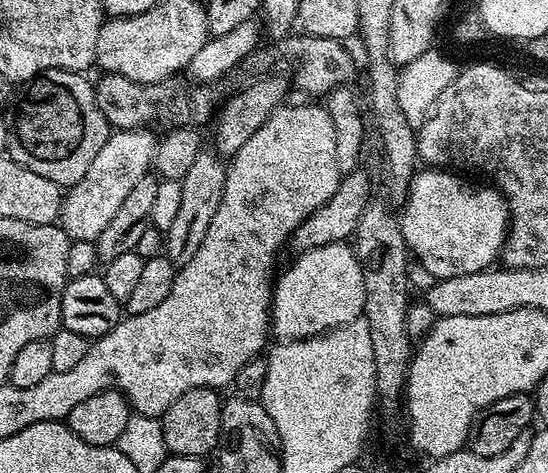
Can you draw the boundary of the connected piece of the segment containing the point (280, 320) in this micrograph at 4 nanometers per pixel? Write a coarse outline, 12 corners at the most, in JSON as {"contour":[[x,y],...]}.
{"contour":[[351,244],[299,254],[277,276],[270,333],[317,337],[364,311]]}

